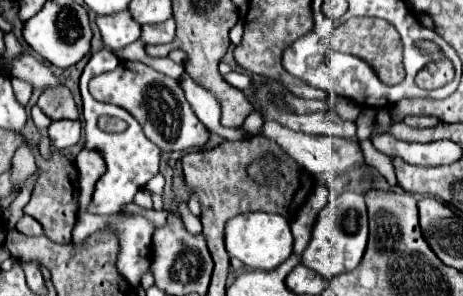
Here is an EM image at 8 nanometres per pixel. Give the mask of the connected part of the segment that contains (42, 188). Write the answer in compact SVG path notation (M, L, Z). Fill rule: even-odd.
M34 148L34 154L36 154L36 164L42 168L42 174L38 178L38 184L33 190L30 201L24 207L24 213L36 218L44 226L44 232L48 238L52 238L54 242L60 242L60 244L68 244L72 226L76 222L76 210L78 210L78 170L72 160L68 160L66 156L62 156L58 152L52 154L50 162L46 162L38 154L36 148Z

